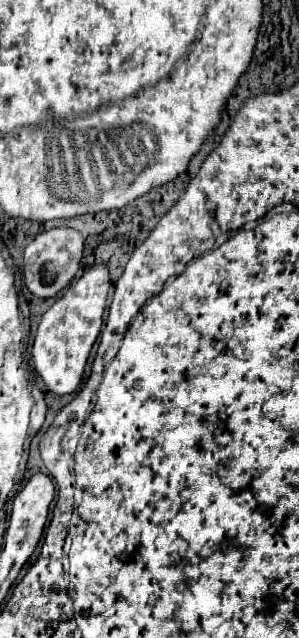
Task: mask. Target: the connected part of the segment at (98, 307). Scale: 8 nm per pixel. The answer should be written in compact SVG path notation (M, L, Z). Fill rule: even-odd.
M94 264L84 274L70 284L62 298L54 302L54 306L42 316L38 324L34 344L32 344L32 360L38 376L46 384L52 394L64 396L78 388L90 350L94 346L94 328L98 322L98 332L102 328L104 304L110 288L110 272L106 264Z

